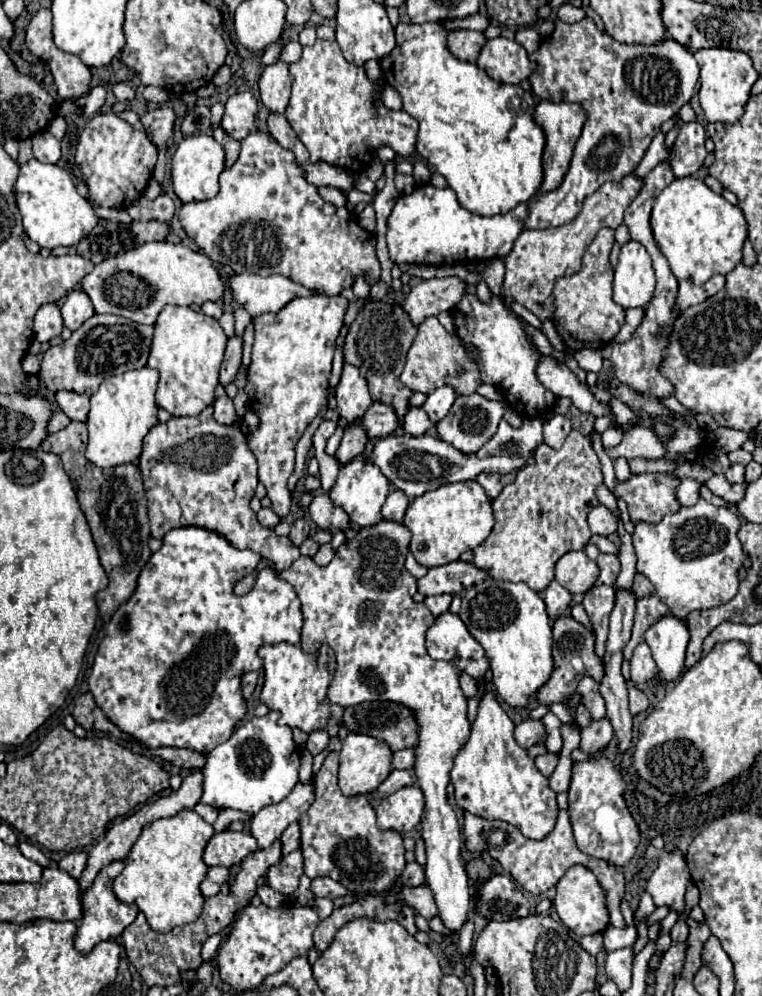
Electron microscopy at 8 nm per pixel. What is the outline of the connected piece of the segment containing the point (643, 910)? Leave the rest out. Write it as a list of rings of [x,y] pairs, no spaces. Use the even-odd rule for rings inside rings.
[[[643,893],[639,905],[637,905],[635,913],[633,913],[633,925],[637,927],[641,921],[647,921],[647,917],[649,917],[653,911],[655,911],[655,905],[653,905],[651,895],[649,895],[649,893]]]

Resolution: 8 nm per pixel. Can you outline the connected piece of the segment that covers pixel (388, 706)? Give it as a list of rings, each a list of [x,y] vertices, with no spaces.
[[[373,701],[345,709],[343,725],[353,733],[369,733],[387,741],[393,751],[417,747],[419,725],[415,713],[399,703]]]

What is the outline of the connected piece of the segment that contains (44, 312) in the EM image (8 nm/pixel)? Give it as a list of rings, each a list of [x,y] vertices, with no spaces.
[[[45,303],[43,307],[39,307],[39,311],[35,313],[35,339],[45,343],[57,335],[61,335],[63,329],[63,321],[61,321],[61,311],[55,303]]]

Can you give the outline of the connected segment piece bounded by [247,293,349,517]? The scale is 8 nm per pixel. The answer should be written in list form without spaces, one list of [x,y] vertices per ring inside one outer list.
[[[341,295],[295,297],[277,313],[253,317],[255,343],[247,375],[249,407],[259,413],[261,425],[249,437],[249,447],[259,463],[259,481],[267,487],[271,509],[279,517],[289,515],[291,491],[287,479],[295,465],[295,443],[319,415],[329,393],[331,361],[339,329],[349,301]]]

